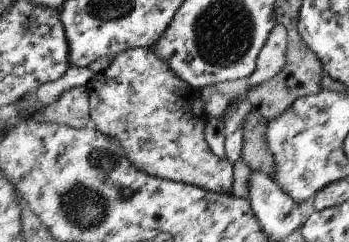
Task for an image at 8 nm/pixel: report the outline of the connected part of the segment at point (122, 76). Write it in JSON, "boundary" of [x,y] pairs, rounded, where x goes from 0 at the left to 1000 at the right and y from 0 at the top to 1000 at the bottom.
{"boundary":[[[398,194],[338,223],[324,273],[278,302],[252,368],[272,525],[347,587],[398,702],[461,744],[662,802],[670,682],[610,636],[585,562],[593,471],[576,380],[530,347],[436,198]]]}

